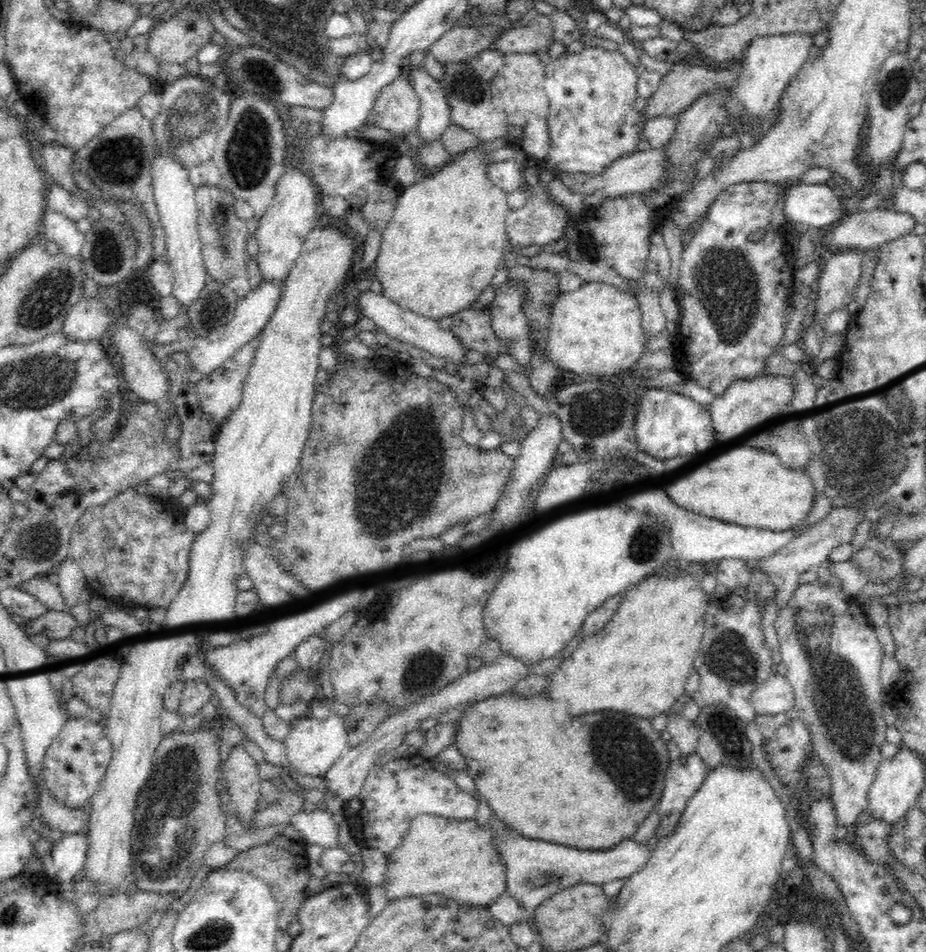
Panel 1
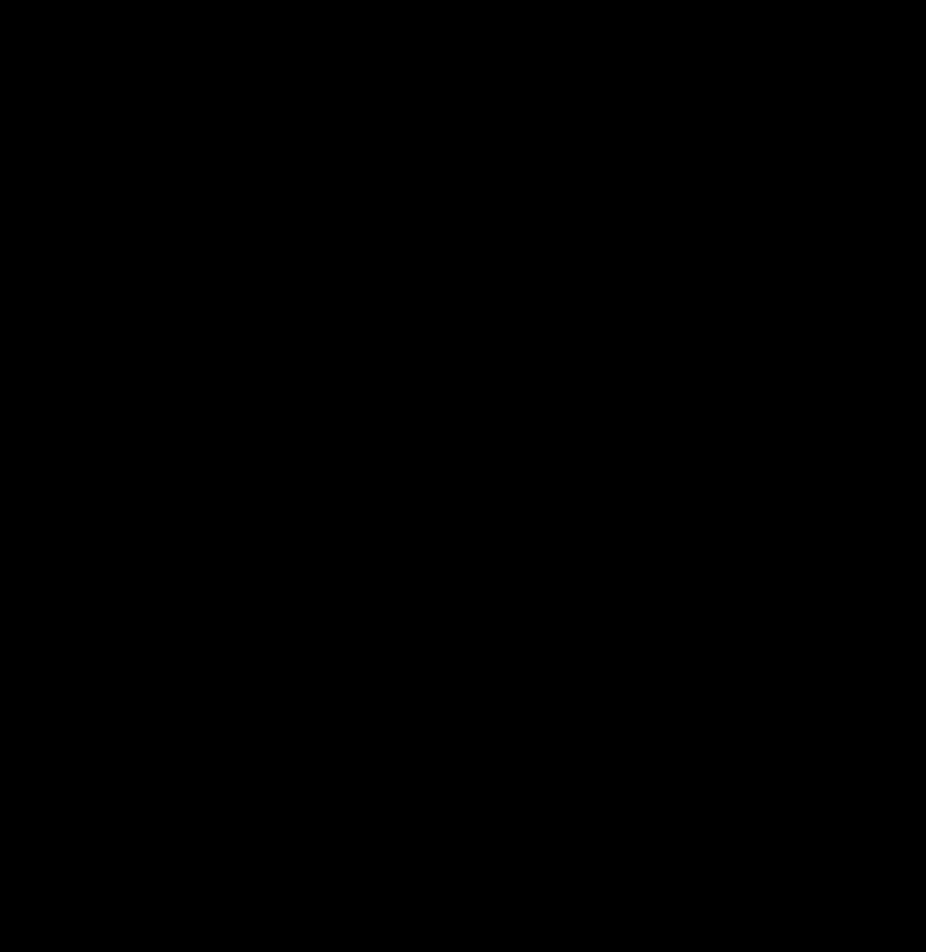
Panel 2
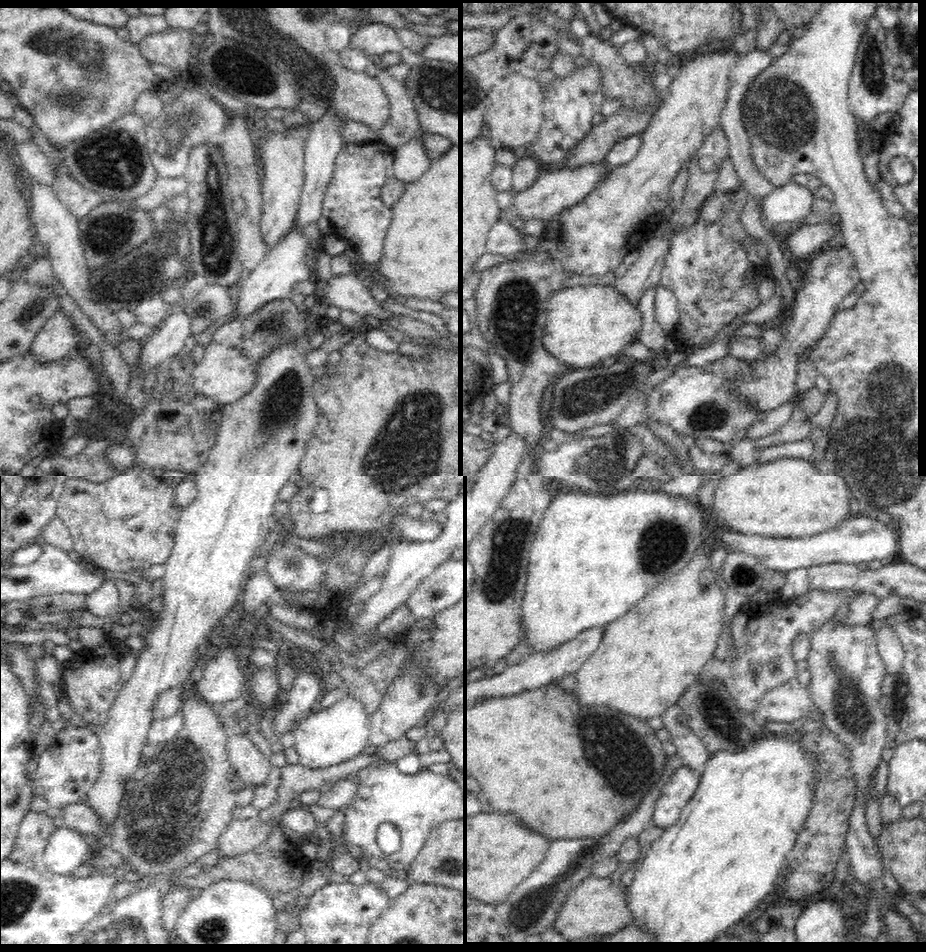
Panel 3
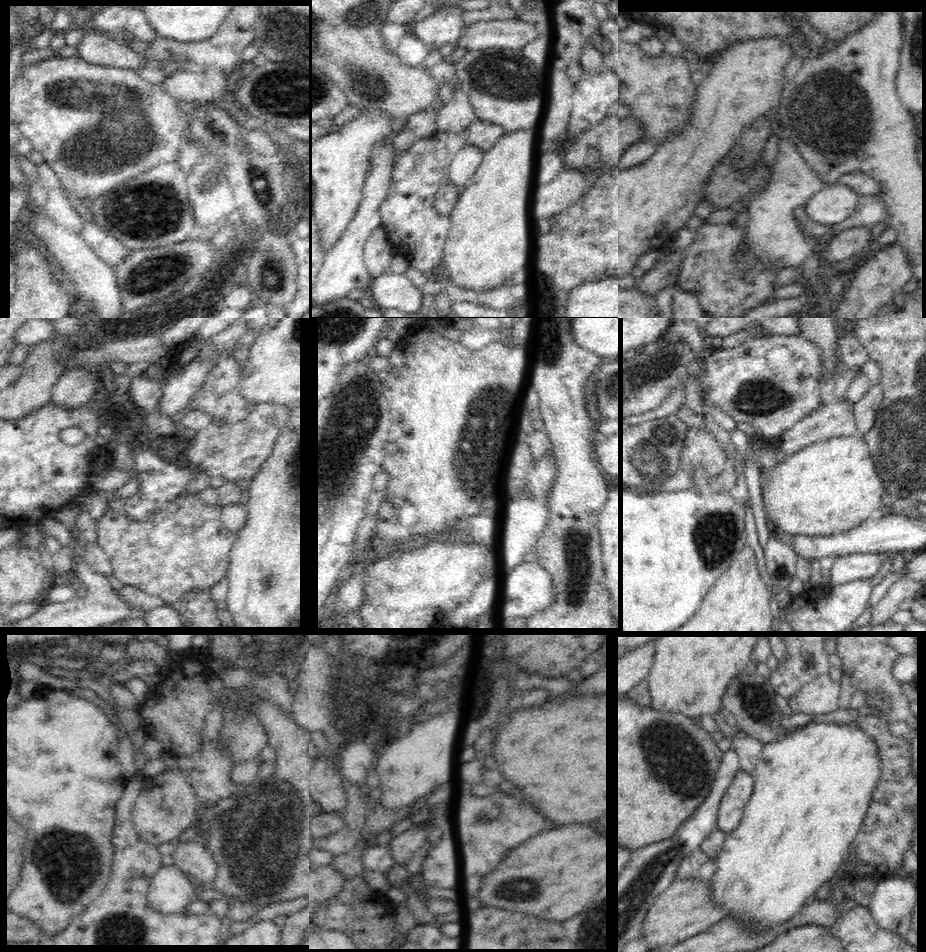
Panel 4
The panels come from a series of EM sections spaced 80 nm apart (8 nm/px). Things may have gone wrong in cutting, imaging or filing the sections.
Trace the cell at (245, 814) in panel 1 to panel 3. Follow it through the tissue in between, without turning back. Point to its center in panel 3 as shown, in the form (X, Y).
(246, 759)

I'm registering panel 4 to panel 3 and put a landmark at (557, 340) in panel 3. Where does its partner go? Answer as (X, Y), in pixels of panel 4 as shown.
(581, 331)

